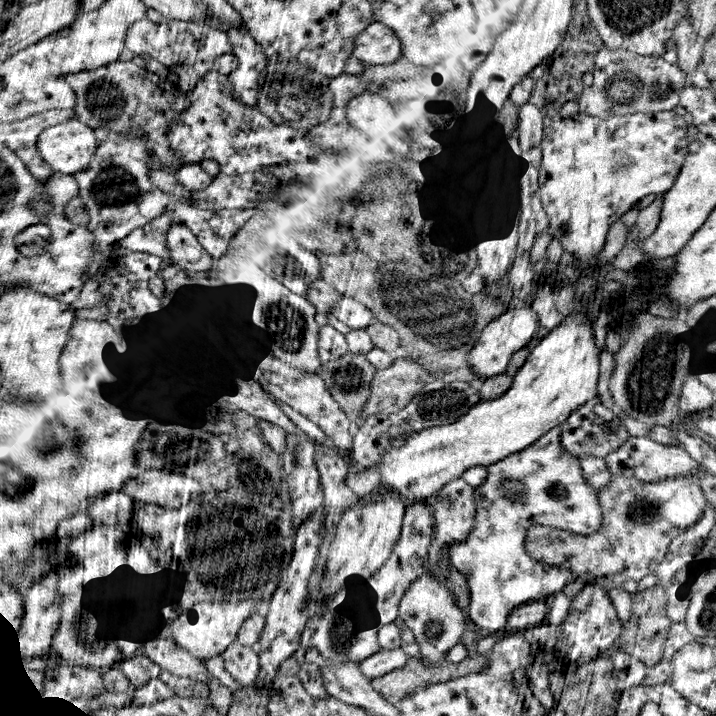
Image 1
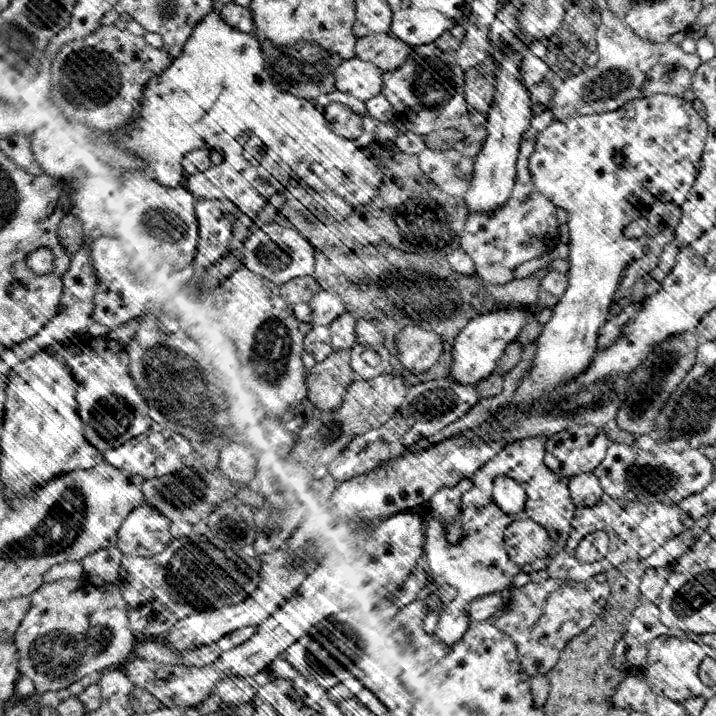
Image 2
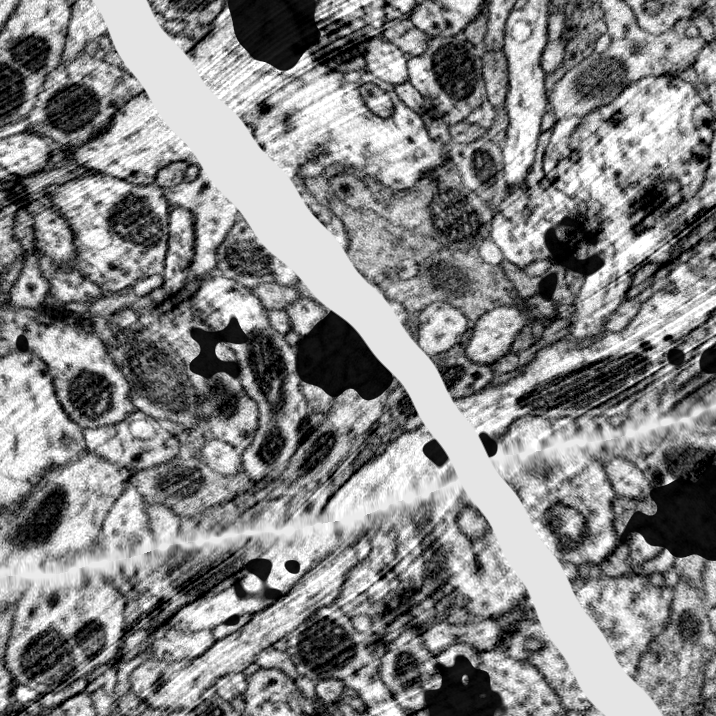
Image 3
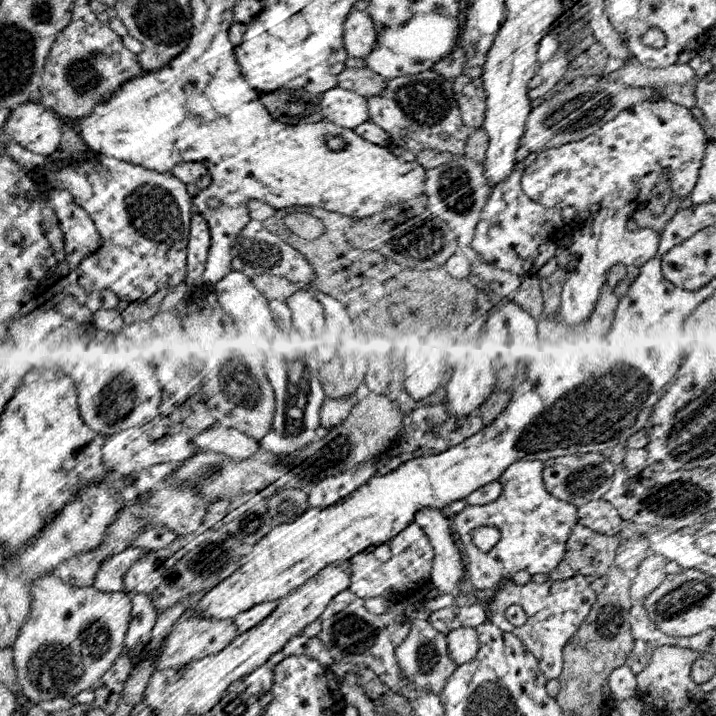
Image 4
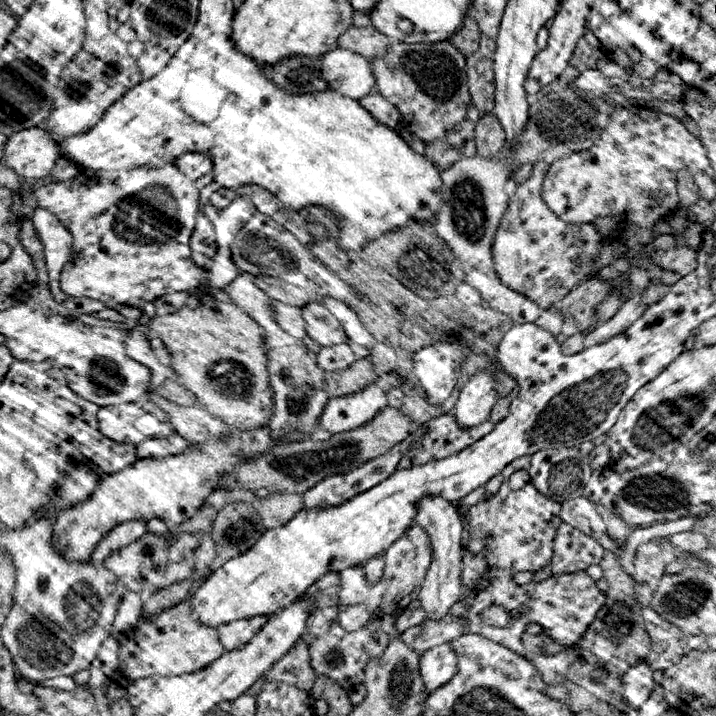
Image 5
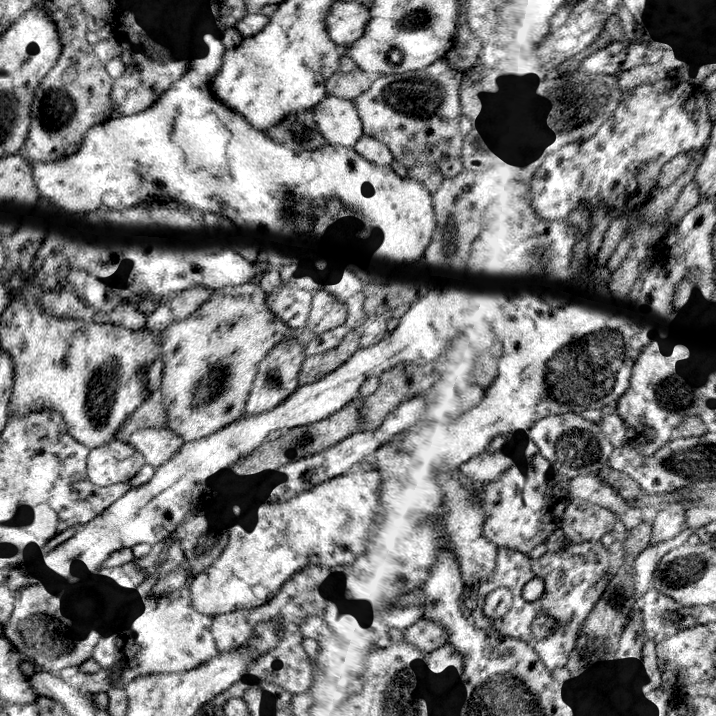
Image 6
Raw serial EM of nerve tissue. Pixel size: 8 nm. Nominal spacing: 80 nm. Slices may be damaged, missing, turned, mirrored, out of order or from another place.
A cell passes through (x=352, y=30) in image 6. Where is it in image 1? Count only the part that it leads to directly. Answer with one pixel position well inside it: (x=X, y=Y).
(x=377, y=45)

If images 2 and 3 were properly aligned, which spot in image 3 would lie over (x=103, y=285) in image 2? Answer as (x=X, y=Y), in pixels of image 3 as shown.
(x=64, y=266)

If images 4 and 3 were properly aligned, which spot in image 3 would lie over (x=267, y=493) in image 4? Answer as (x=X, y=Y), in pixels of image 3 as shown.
(x=241, y=508)

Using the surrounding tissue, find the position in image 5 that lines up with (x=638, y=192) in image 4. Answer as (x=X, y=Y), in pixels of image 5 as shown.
(x=664, y=206)

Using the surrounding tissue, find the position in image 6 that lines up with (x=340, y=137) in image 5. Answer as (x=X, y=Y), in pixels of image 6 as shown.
(x=347, y=190)

